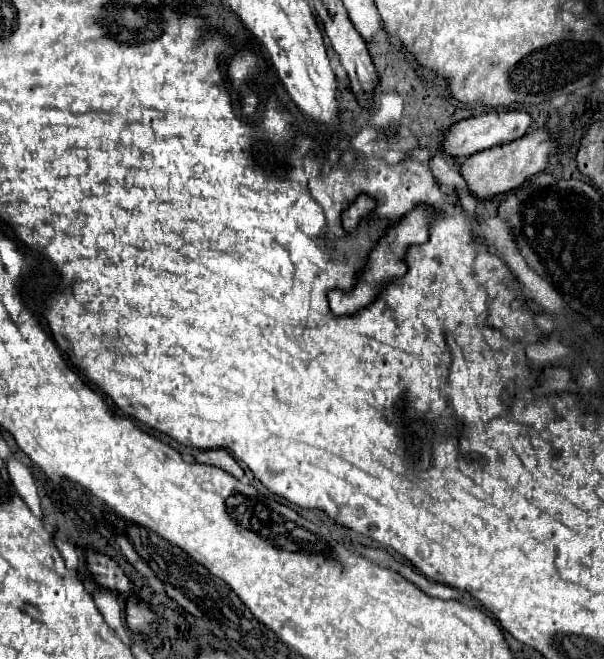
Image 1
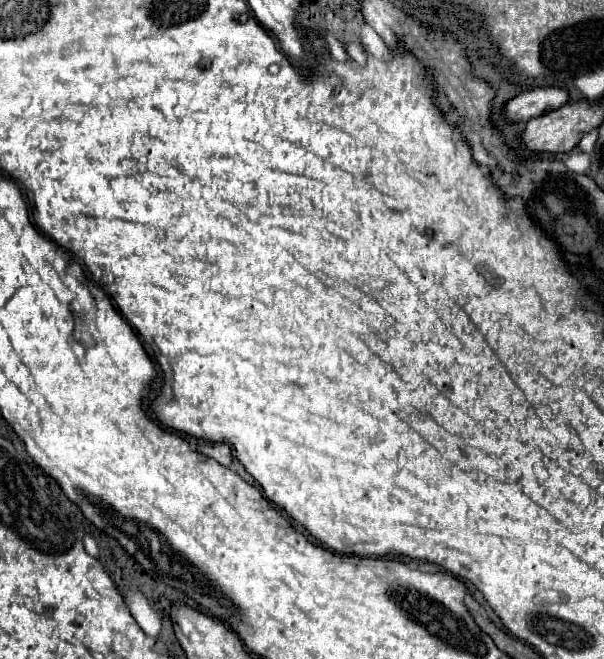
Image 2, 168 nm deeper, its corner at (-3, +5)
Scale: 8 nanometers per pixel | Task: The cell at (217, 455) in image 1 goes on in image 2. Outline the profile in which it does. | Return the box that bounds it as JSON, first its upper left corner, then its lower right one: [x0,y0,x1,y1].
[196,442,232,466]

